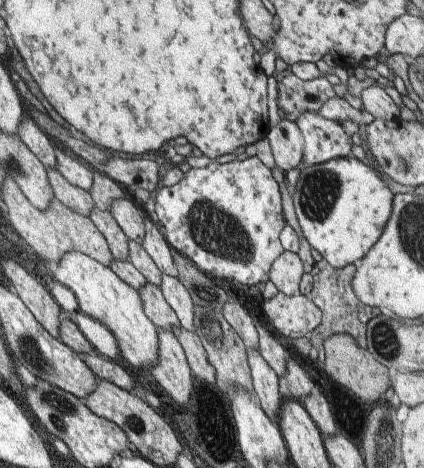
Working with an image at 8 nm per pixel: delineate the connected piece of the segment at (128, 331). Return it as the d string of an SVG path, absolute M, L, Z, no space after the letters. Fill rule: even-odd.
M67 252L56 265L51 266L51 278L67 286L75 297L79 311L100 324L115 336L119 355L135 368L157 366L159 334L155 324L145 315L143 302L137 290L125 284L110 267L99 264L81 252Z

